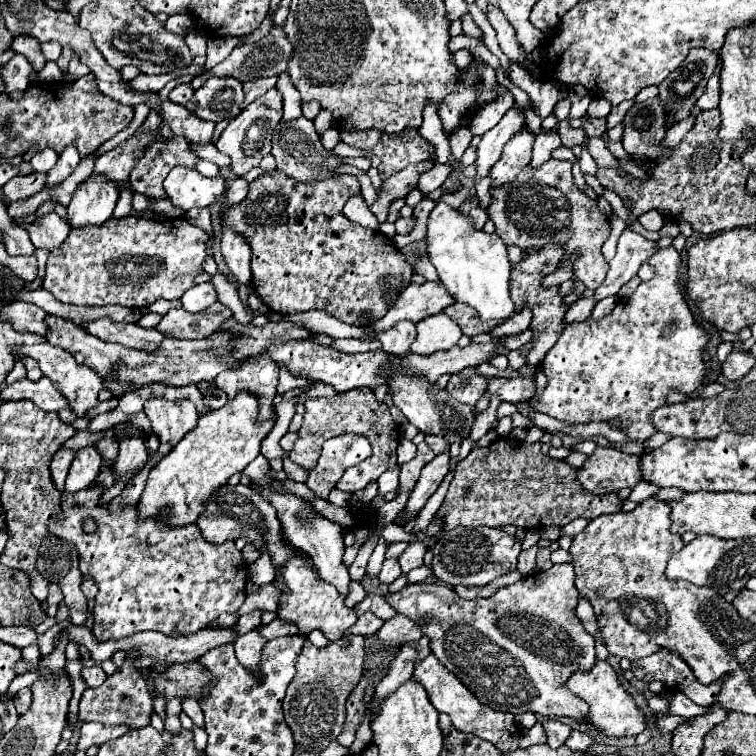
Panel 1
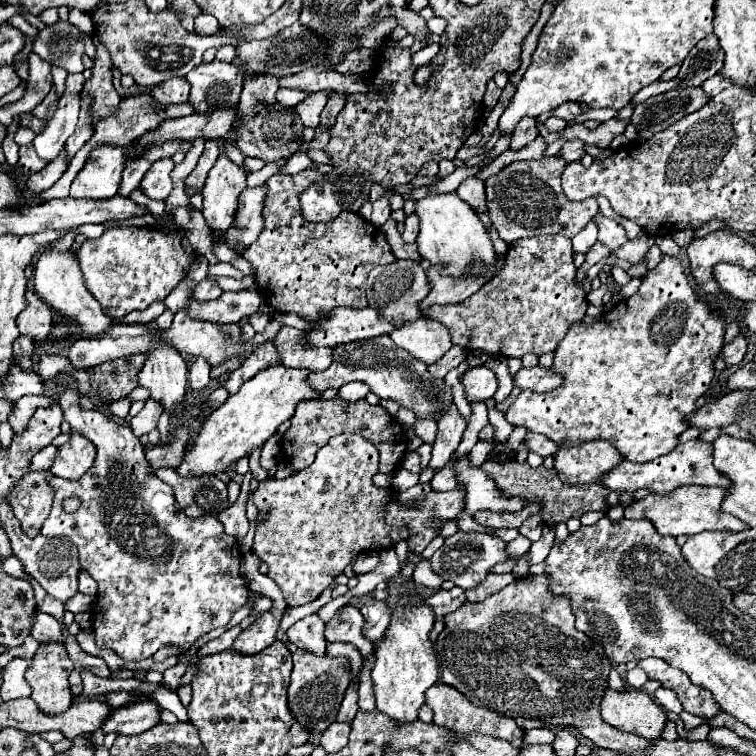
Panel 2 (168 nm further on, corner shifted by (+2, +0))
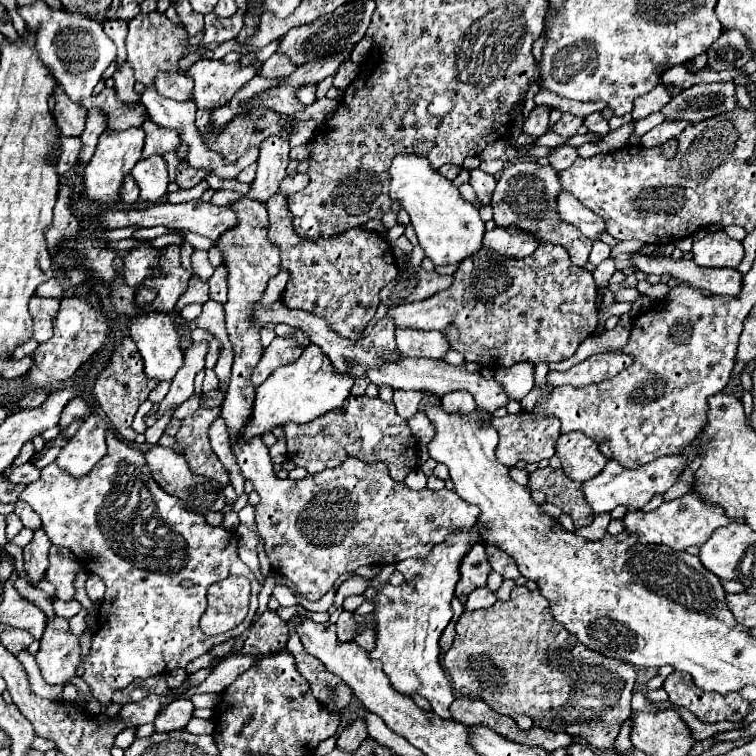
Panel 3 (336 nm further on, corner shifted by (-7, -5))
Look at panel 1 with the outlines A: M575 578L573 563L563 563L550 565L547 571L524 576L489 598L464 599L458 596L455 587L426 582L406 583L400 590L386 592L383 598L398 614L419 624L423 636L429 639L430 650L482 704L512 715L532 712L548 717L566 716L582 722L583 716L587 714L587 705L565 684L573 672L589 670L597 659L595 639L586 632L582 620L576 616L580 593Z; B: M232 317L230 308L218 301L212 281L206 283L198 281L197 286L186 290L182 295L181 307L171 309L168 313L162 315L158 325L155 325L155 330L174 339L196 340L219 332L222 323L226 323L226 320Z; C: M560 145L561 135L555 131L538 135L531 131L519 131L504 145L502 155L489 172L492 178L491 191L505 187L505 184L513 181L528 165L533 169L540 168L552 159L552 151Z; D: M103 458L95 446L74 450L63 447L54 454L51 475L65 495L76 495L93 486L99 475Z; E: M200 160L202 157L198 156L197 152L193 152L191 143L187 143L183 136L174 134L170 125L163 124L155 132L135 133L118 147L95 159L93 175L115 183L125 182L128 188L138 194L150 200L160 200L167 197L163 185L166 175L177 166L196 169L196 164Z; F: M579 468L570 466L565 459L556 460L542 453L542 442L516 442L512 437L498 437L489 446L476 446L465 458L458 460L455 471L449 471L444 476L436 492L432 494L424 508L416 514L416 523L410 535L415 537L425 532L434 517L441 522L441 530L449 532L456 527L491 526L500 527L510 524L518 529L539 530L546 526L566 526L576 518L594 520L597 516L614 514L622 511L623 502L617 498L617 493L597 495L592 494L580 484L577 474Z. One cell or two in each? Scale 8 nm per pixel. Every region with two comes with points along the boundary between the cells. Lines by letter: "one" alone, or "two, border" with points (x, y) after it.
A: one
B: two, border (217, 301), (195, 313), (181, 307)
C: two, border (535, 135), (532, 150), (529, 165)
D: two, border (77, 451), (69, 465), (63, 490)
E: two, border (158, 130), (156, 139), (150, 142), (134, 161), (125, 183)
F: two, border (455, 471), (443, 500), (434, 513), (435, 516)

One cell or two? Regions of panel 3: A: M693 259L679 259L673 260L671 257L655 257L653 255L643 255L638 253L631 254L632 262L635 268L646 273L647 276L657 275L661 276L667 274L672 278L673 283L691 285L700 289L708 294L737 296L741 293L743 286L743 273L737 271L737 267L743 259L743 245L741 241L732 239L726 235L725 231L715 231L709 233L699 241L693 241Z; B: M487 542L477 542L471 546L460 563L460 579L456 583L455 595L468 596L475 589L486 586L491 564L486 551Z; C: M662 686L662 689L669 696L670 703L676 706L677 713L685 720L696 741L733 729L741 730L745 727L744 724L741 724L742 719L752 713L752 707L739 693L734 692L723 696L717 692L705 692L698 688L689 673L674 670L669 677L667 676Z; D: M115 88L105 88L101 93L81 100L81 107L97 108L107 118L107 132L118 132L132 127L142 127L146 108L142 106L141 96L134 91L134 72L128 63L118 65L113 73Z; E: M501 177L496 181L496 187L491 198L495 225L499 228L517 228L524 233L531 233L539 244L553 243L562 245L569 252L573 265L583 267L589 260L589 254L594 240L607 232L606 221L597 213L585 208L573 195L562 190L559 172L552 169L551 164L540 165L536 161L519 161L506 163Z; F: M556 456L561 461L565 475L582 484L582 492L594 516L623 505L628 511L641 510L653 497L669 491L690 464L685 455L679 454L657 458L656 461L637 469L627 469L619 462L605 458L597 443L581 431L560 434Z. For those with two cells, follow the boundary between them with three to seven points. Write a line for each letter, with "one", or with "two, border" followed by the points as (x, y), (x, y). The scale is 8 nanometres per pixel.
A: two, border (691, 260), (700, 266), (736, 268)
B: one
C: two, border (676, 707), (683, 706), (704, 722), (740, 722)
D: two, border (115, 88), (116, 96), (123, 103), (141, 104)
E: two, border (562, 190), (557, 197), (556, 209), (559, 216), (573, 224), (593, 240)
F: two, border (609, 460), (595, 476), (585, 480), (582, 484)

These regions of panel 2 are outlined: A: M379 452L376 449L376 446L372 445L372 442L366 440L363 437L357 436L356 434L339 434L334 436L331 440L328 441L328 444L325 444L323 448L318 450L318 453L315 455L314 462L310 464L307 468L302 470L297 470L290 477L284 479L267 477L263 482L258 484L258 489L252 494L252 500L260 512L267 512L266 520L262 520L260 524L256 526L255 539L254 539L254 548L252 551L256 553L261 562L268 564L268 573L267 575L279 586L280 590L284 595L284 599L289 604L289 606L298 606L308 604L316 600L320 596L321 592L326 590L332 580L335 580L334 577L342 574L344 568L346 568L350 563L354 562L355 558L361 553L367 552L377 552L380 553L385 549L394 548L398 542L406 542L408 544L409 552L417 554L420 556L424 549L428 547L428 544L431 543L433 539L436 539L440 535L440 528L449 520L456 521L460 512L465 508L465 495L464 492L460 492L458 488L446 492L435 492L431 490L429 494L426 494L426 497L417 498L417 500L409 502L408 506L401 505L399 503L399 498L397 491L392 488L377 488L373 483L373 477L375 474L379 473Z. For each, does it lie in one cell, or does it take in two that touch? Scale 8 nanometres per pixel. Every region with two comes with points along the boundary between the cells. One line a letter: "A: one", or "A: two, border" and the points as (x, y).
A: one

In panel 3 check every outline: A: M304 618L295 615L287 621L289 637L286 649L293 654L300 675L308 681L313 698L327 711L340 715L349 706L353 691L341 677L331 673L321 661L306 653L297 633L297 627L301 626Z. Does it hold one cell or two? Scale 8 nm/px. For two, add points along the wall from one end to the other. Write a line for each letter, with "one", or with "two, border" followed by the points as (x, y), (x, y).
A: one

